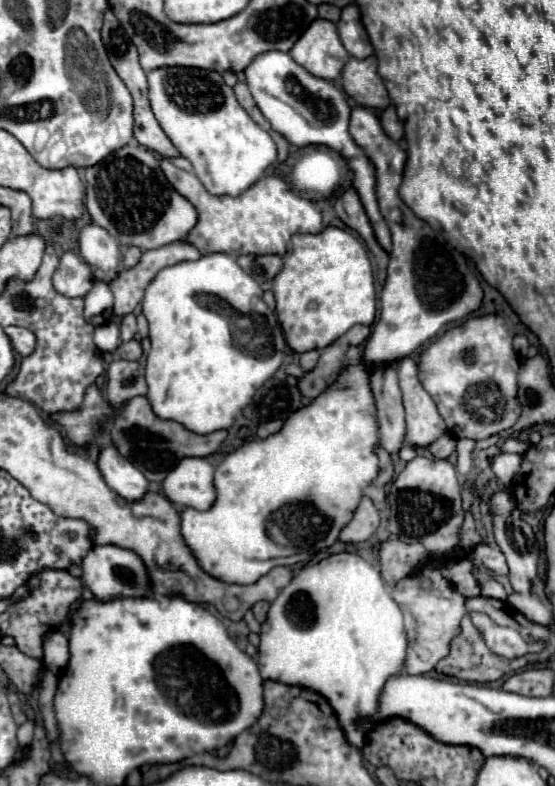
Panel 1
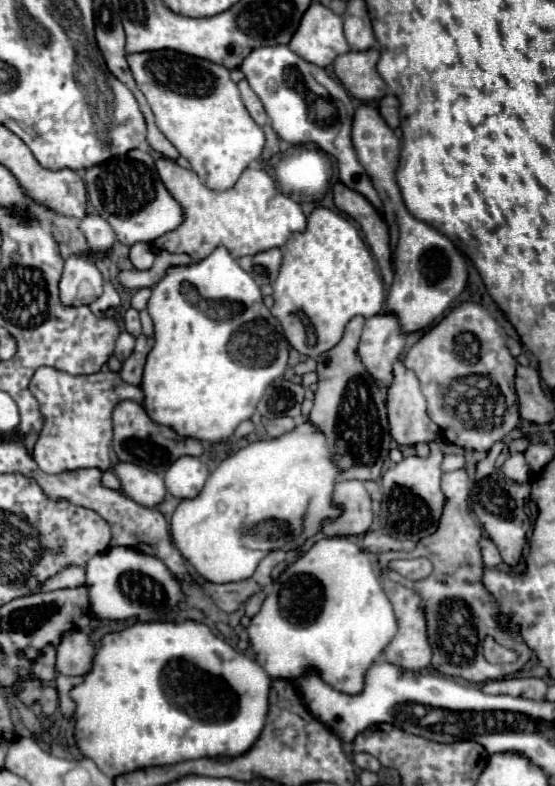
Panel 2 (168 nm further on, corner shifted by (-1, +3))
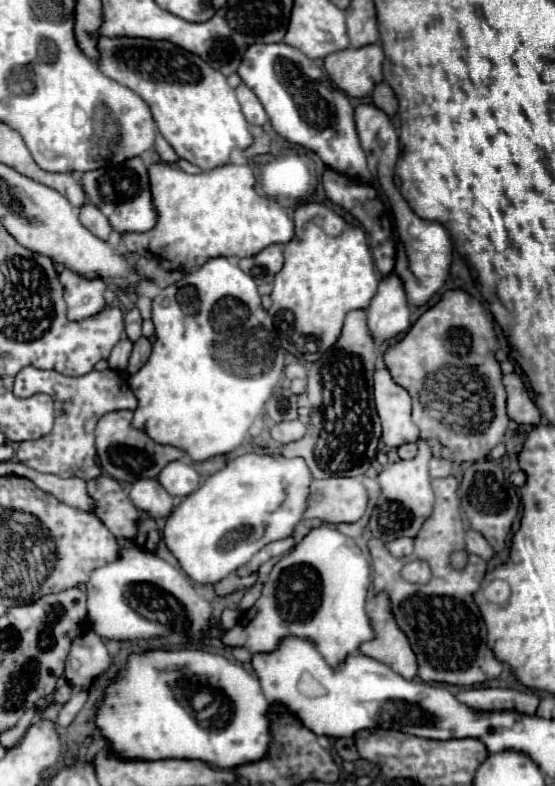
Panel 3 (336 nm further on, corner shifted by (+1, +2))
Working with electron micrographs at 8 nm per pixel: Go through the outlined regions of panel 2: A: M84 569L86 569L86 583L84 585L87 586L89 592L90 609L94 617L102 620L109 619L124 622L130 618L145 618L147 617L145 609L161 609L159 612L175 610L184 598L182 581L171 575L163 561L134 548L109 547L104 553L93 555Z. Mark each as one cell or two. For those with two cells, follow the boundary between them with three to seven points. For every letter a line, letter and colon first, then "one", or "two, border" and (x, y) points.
A: one

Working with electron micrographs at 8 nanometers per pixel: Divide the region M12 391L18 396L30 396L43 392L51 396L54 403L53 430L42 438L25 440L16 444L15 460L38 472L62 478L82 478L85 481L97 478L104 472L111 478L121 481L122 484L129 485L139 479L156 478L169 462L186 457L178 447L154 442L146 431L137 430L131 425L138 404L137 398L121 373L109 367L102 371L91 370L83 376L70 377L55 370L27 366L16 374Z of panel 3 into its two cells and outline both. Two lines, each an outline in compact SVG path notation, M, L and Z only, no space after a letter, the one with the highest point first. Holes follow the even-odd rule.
M27 366L16 374L12 391L18 396L39 392L51 396L55 420L53 430L42 438L16 444L15 460L38 472L62 478L82 478L85 481L97 478L102 473L94 446L97 421L109 412L135 411L138 404L128 381L123 379L120 372L109 367L102 371L91 370L83 376L70 377L55 370Z
M132 410L109 412L97 421L94 430L94 446L102 472L125 485L135 483L139 479L156 478L169 462L186 457L178 447L154 442L146 431L135 429L131 425L133 415Z

